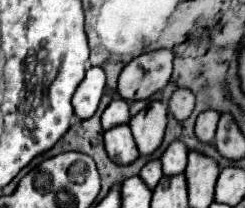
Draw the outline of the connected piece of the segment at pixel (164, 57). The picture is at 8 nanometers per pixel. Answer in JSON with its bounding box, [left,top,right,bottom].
[119,50,173,100]

